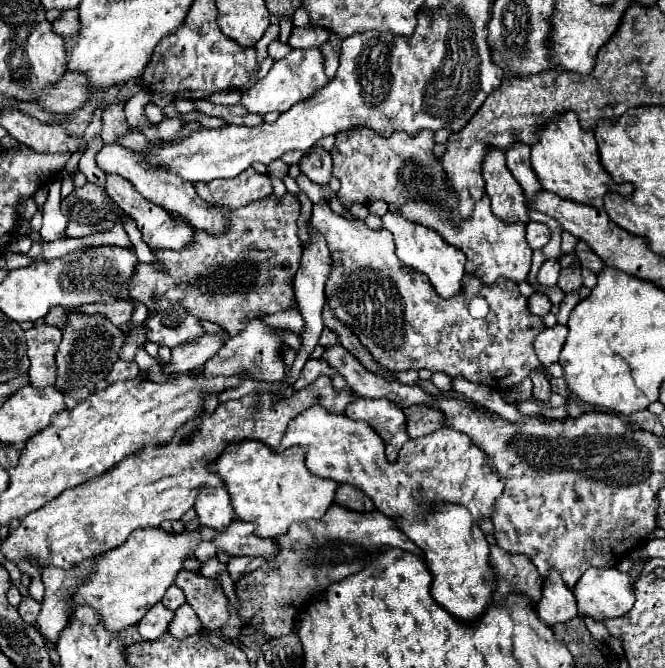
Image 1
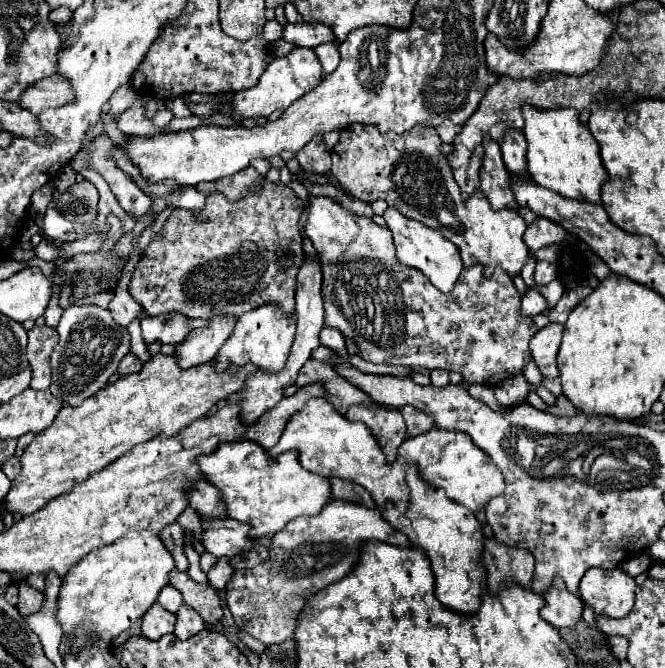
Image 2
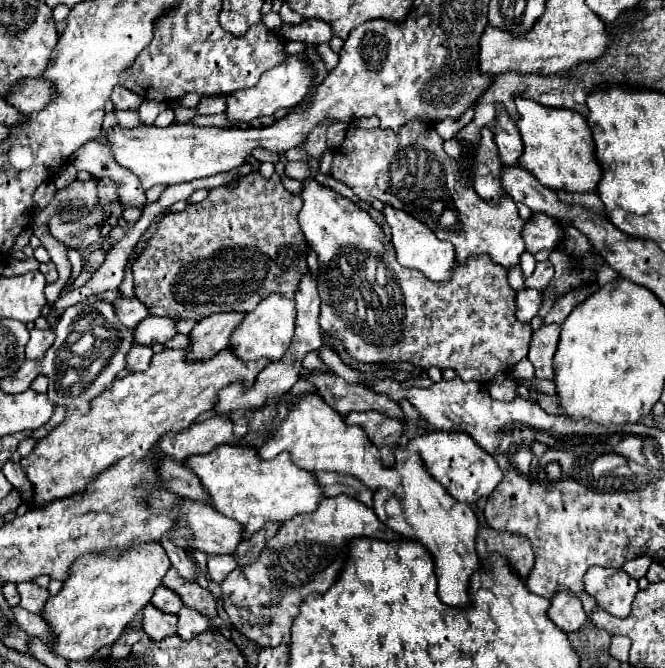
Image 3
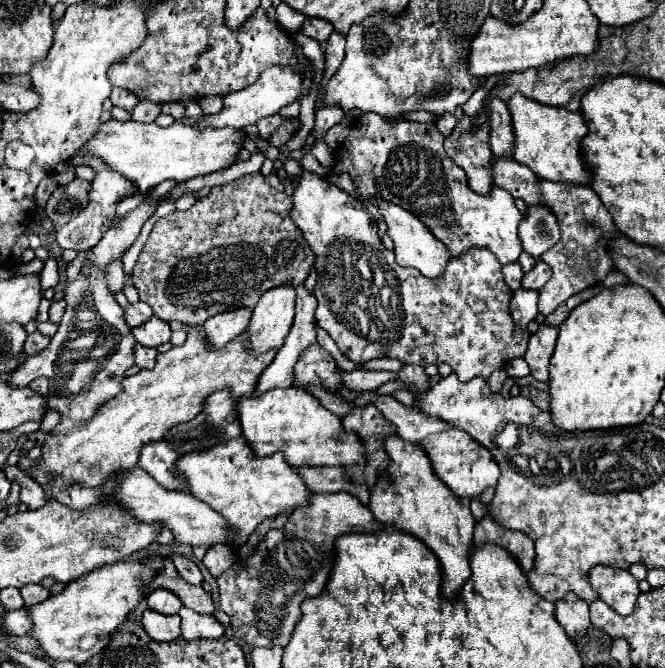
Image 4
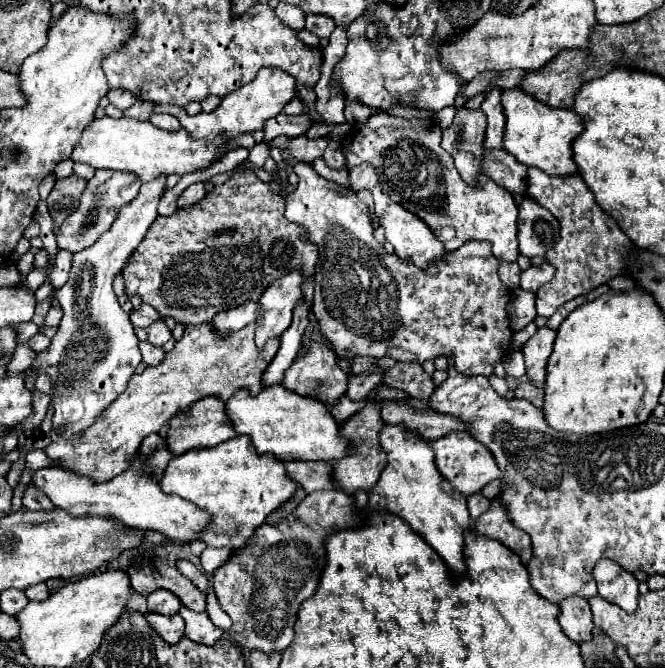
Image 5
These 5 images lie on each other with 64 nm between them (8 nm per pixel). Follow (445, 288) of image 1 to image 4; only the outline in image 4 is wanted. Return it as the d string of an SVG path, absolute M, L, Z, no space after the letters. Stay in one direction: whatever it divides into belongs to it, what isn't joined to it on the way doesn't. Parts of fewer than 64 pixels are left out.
M378 198L378 212L384 216L384 220L388 224L388 234L392 238L392 242L396 244L394 252L396 252L396 262L400 266L416 268L416 270L420 270L428 278L438 278L438 276L444 274L446 264L452 258L446 244L436 240L436 236L432 236L432 232L420 220L416 220L416 216L412 216L408 210L404 210L400 206L388 204L388 202Z

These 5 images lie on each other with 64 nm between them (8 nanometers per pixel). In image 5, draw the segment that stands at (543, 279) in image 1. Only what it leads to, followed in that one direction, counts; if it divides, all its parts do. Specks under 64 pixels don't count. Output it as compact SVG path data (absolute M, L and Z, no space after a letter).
M542 262L540 266L530 266L528 270L522 272L522 278L520 278L520 286L524 290L530 290L530 292L536 292L540 286L548 284L554 276L554 268L546 262Z

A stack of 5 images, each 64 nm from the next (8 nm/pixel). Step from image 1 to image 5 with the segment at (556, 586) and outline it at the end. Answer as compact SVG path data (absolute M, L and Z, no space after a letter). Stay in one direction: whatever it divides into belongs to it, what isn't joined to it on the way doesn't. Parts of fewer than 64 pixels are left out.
M570 596L560 602L558 622L560 622L564 634L570 640L574 640L576 644L592 638L594 624L592 624L590 606L588 606L588 600L584 600L580 596Z

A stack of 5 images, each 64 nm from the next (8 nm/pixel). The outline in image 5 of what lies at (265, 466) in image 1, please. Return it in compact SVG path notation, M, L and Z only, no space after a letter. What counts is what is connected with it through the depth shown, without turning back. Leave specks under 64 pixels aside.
M236 436L214 448L198 448L172 458L158 484L166 494L194 500L196 506L212 514L212 524L204 530L202 542L234 550L242 548L254 530L264 524L266 516L286 504L298 488L282 460L272 454L260 456L246 436Z

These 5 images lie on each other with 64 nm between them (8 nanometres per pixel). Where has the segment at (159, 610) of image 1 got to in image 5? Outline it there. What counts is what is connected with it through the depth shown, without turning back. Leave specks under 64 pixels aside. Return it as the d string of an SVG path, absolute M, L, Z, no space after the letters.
M148 612L148 614L144 614L144 618L152 626L152 630L160 638L164 638L168 644L176 644L184 636L184 620L178 614L174 614L174 616L162 616L162 614Z

